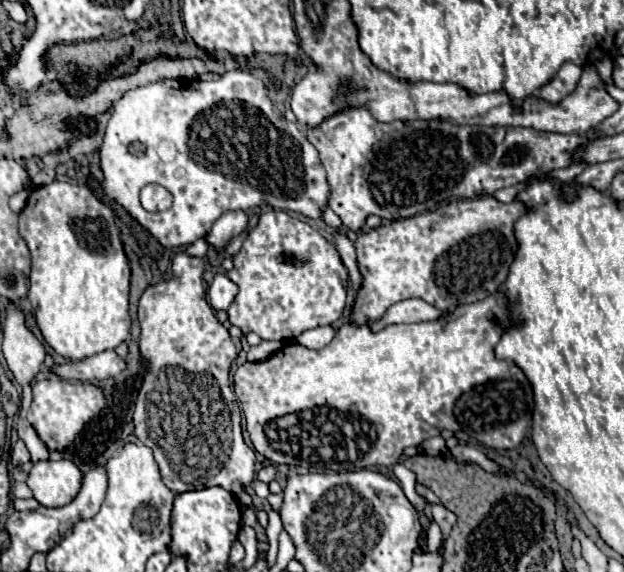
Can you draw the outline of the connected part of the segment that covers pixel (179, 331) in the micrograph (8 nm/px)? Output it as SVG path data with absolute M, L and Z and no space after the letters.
M179 252L173 260L173 278L161 284L149 286L139 300L141 320L141 356L149 362L149 372L143 378L143 386L135 404L135 436L149 446L159 464L163 482L173 494L185 490L201 490L209 486L221 486L231 494L241 494L255 476L255 452L245 444L241 430L241 410L237 406L235 392L229 386L229 368L237 358L235 344L229 338L227 328L215 318L215 310L205 300L203 288L203 258Z

